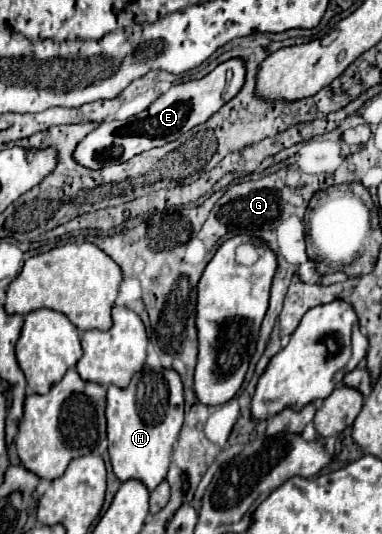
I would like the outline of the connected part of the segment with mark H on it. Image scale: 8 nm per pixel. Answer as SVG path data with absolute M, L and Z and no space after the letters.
M142 370L134 374L126 390L108 388L108 452L120 482L140 480L150 492L166 478L172 444L176 442L184 418L184 388L174 370Z

